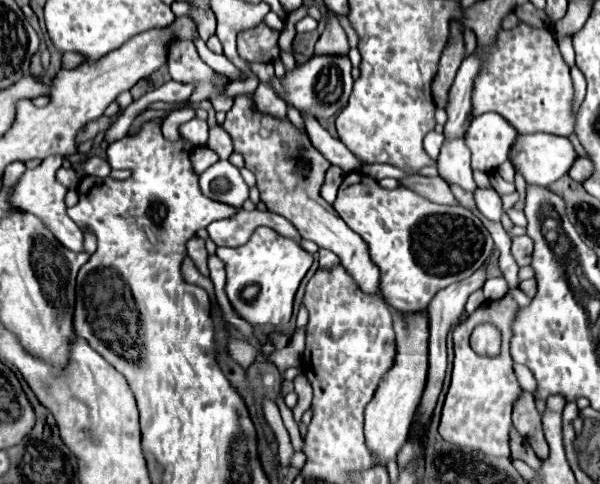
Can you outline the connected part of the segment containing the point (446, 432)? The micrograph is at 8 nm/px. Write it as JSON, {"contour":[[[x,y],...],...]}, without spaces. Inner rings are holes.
{"contour":[[[504,295],[496,301],[486,301],[480,305],[480,315],[459,323],[453,329],[454,369],[452,383],[442,409],[440,435],[448,443],[468,447],[492,457],[510,459],[510,429],[512,429],[512,409],[522,395],[522,387],[514,373],[514,361],[510,355],[512,323],[518,315],[518,303],[514,297]],[[480,323],[494,323],[502,329],[502,351],[496,357],[478,355],[470,347],[470,333]]]}

